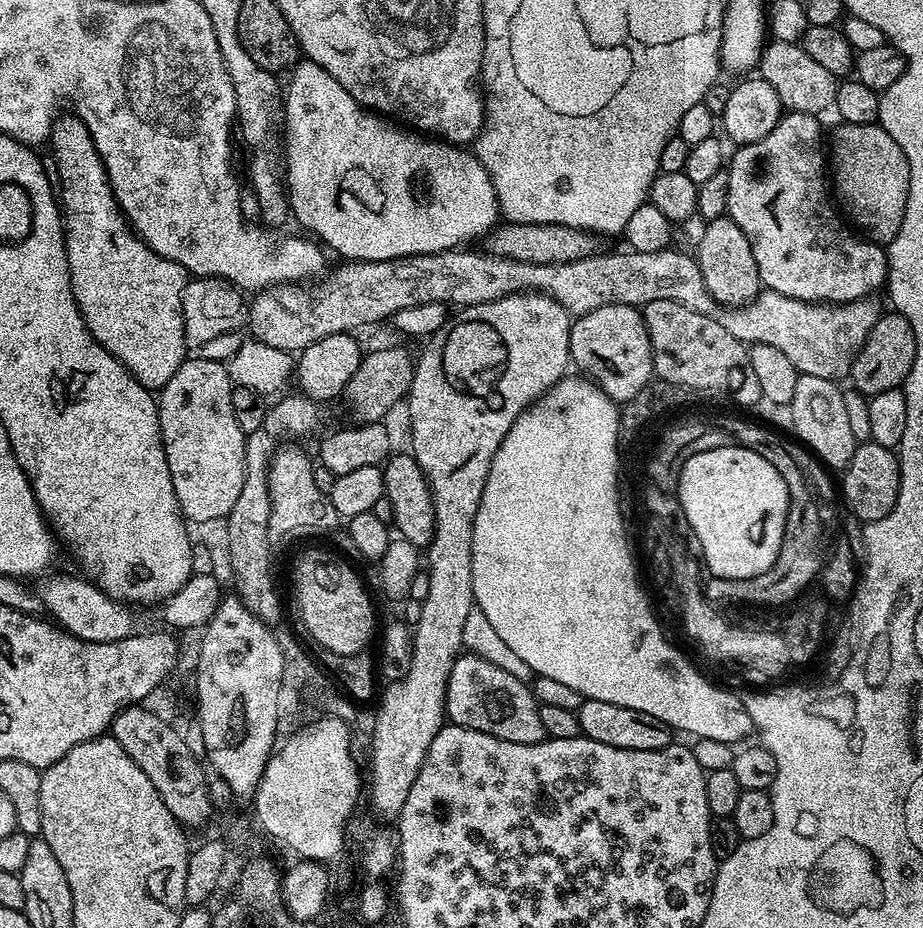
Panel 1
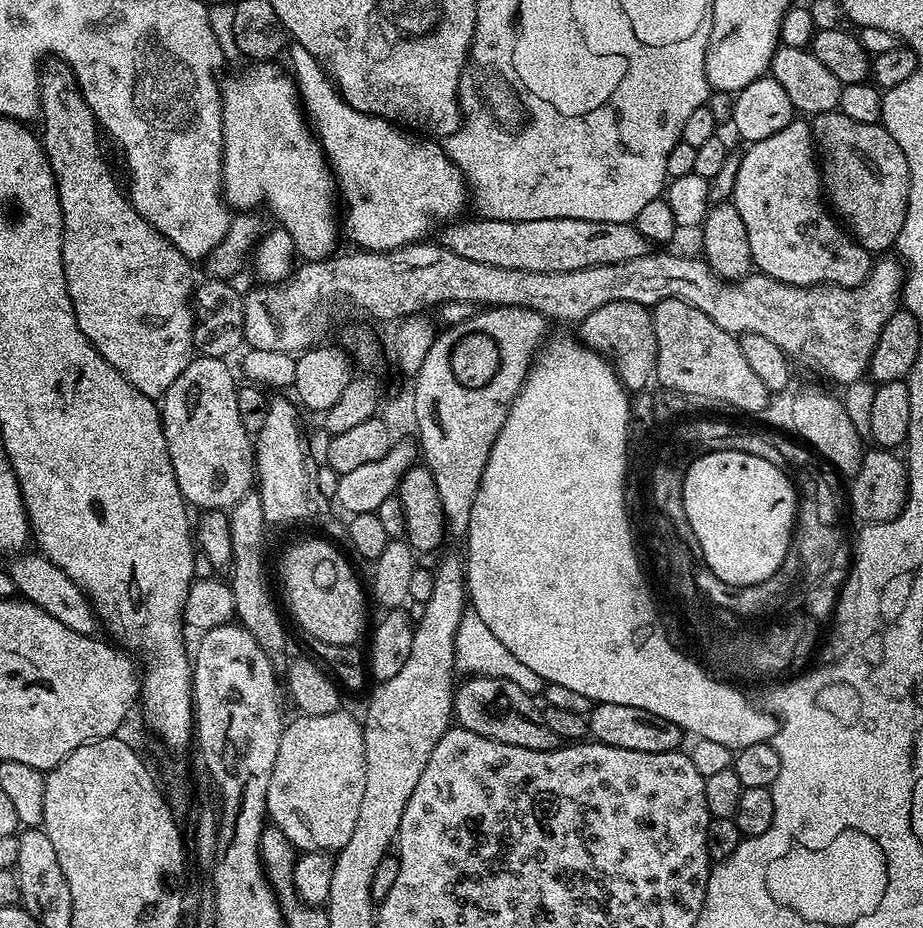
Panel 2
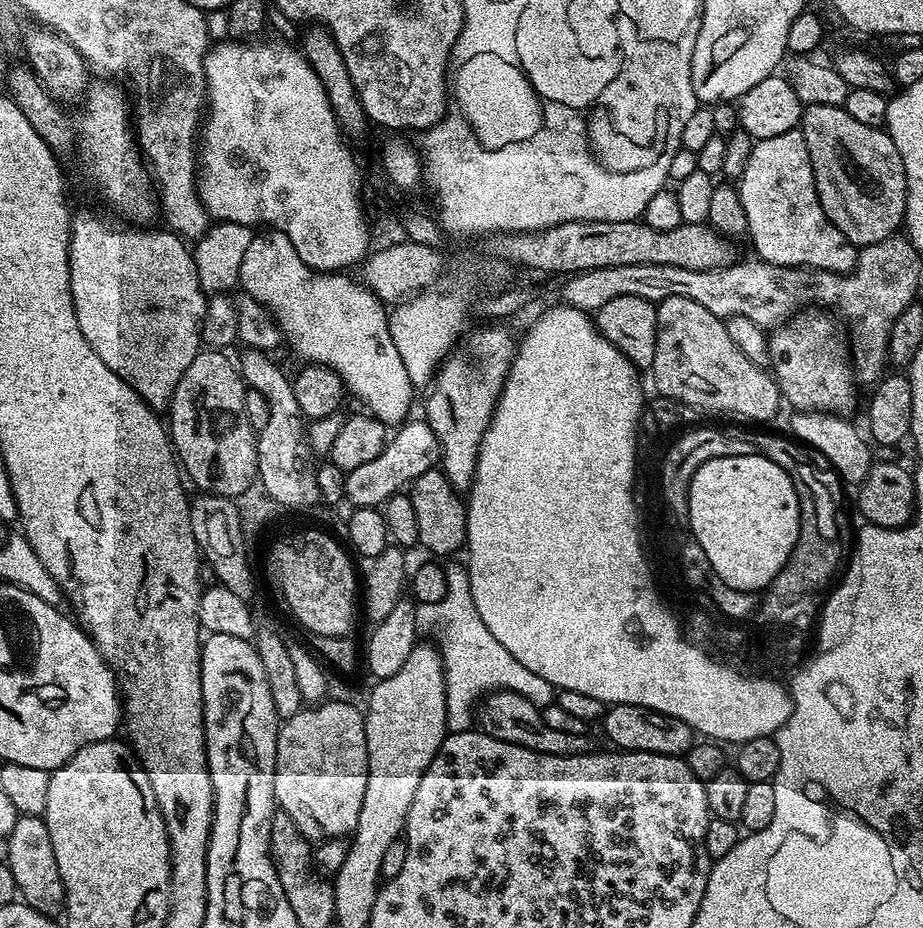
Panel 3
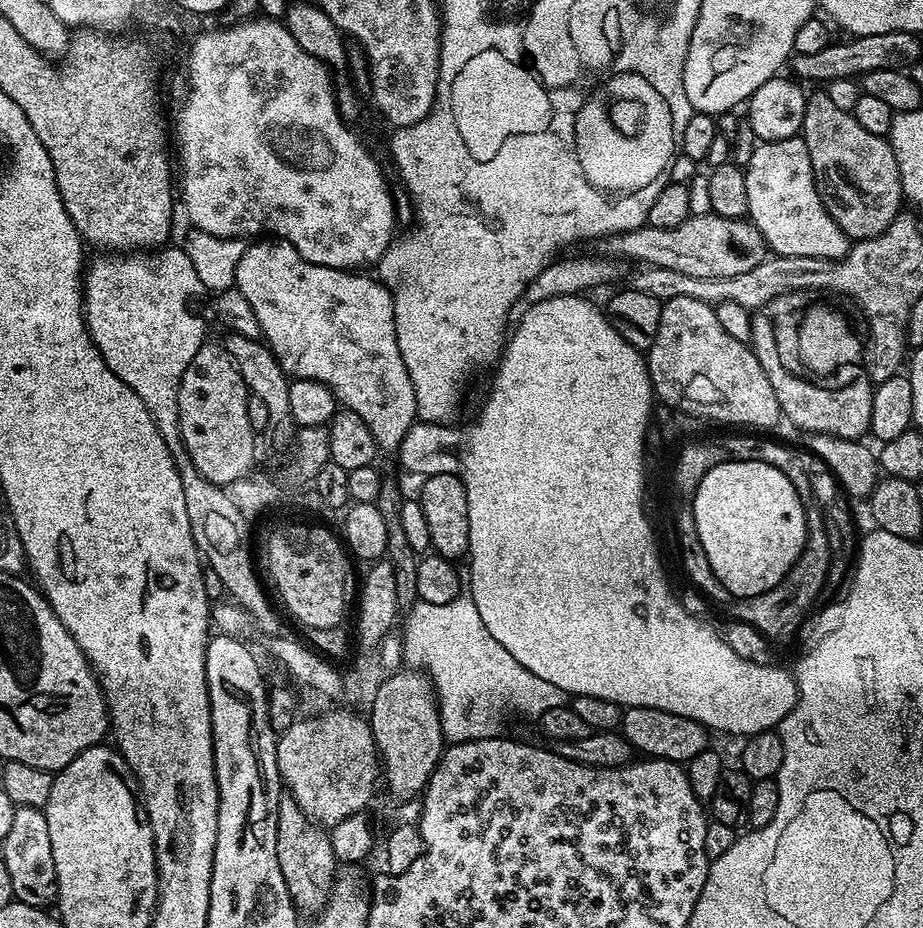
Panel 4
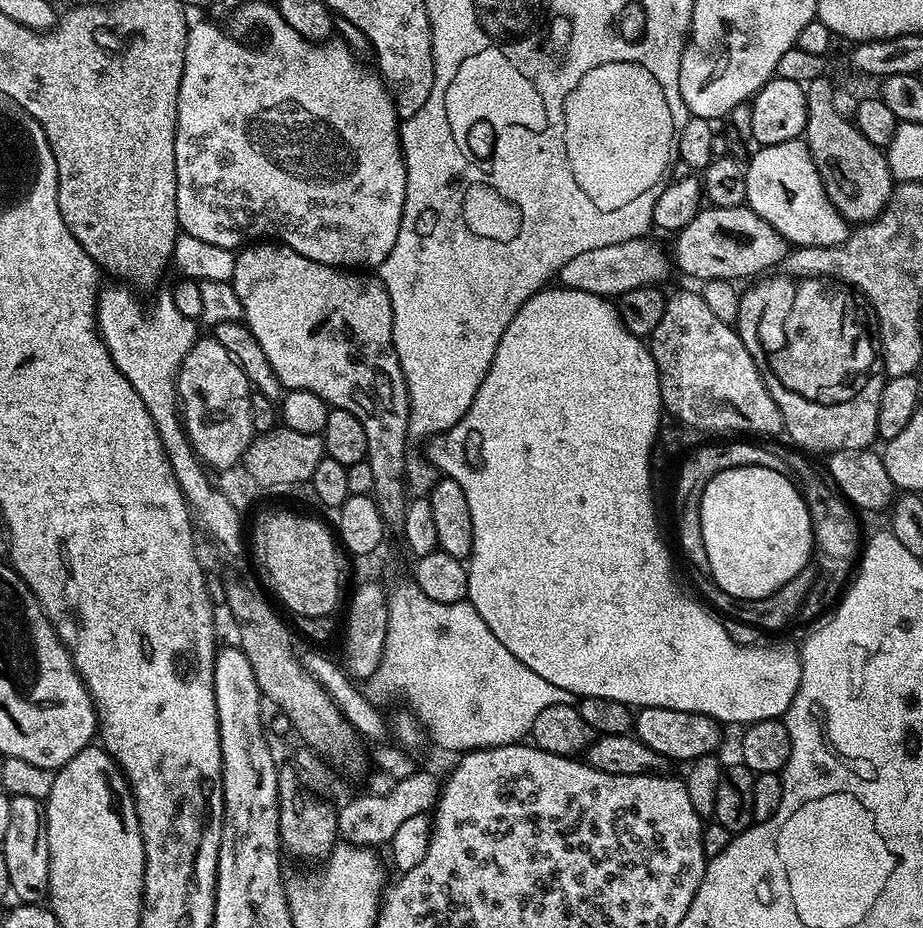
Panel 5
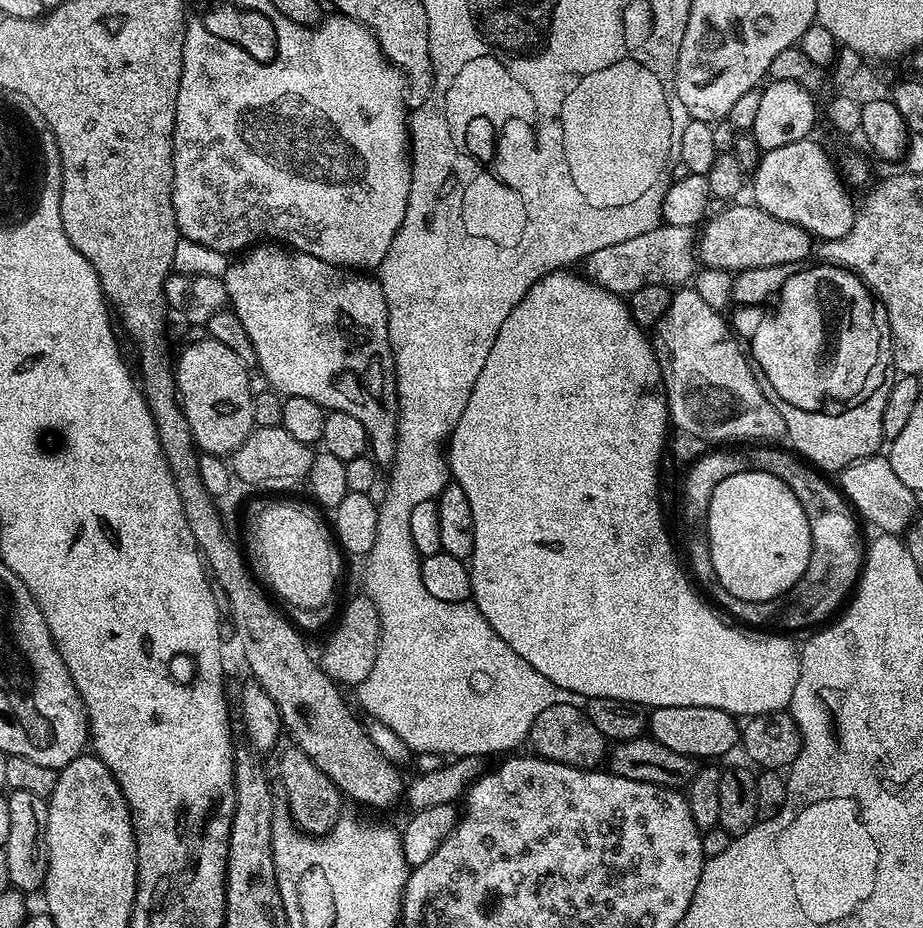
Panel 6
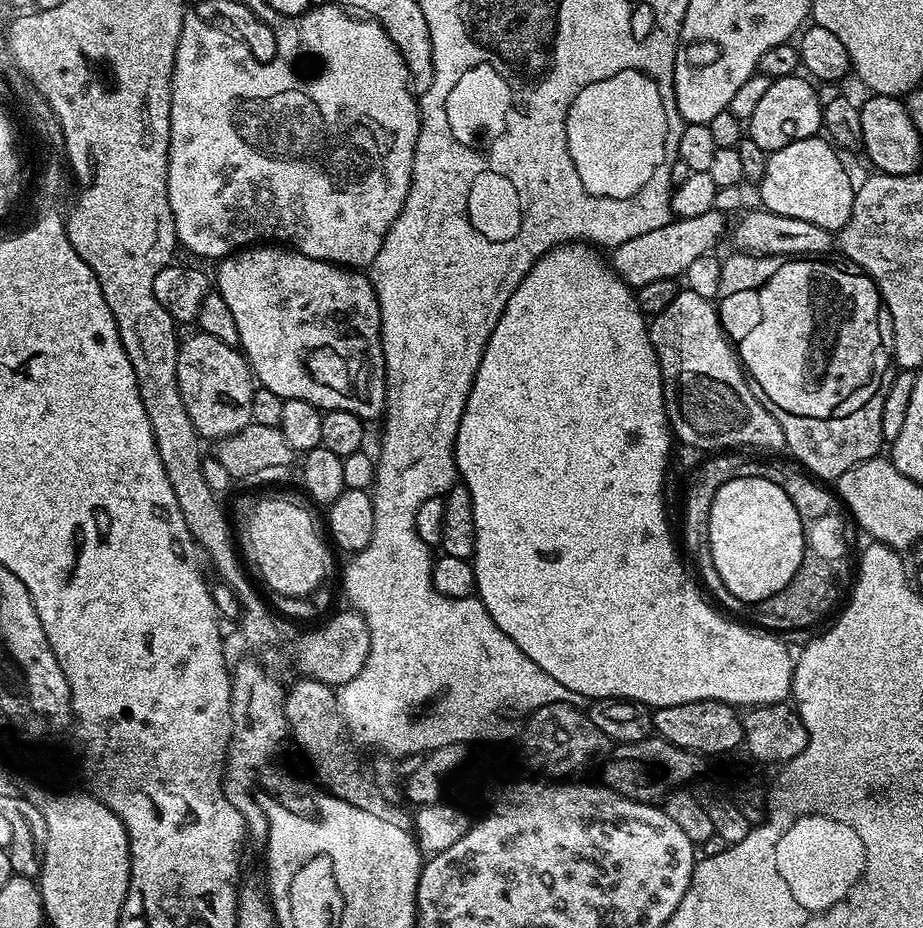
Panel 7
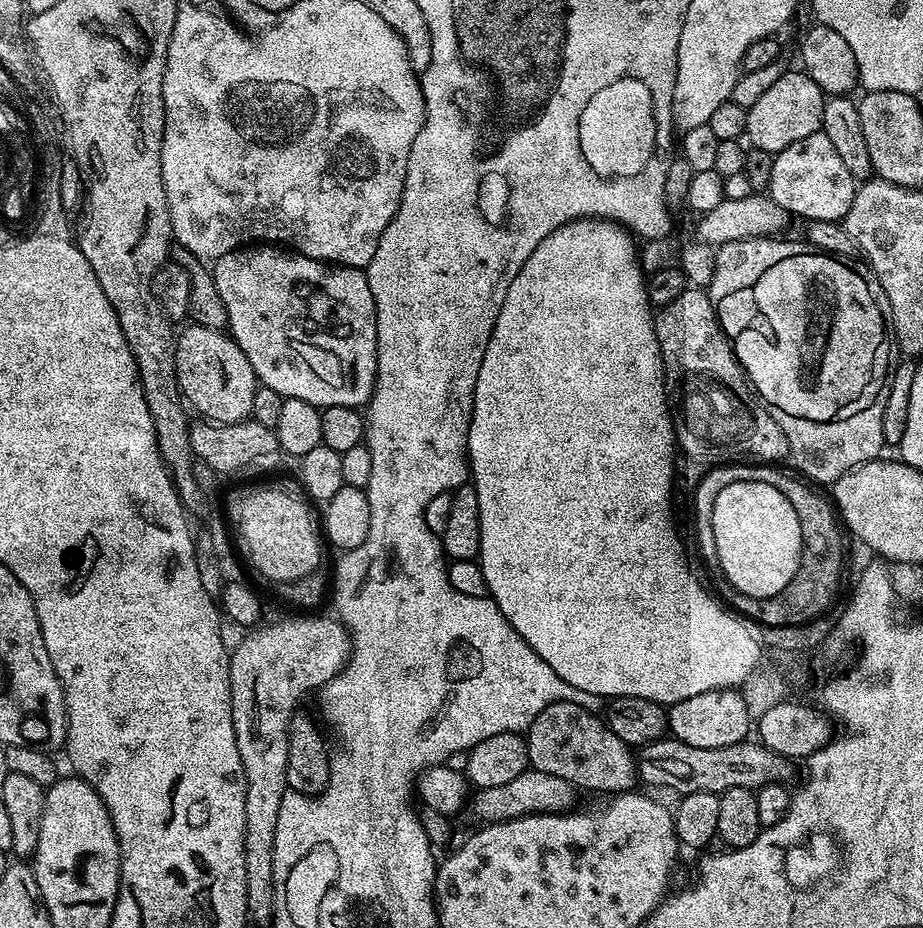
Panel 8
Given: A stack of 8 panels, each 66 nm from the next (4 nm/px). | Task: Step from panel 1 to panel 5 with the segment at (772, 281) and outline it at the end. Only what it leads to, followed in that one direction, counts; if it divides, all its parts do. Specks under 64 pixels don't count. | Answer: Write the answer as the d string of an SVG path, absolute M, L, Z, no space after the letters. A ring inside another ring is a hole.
M798 139L766 144L755 150L757 152L753 154L752 161L747 161L746 164L747 207L753 208L763 220L770 222L770 226L774 226L774 230L778 230L778 234L782 234L789 245L802 248L836 248L845 244L850 235L850 225L830 202L807 143Z

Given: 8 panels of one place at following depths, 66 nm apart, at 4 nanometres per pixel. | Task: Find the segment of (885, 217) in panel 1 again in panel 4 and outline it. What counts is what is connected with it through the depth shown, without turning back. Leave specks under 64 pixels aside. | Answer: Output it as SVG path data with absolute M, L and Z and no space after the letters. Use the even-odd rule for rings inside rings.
M824 90L808 96L802 135L806 150L810 150L816 189L830 218L852 242L882 234L906 200L891 143L883 136L870 134L851 112L838 110Z

